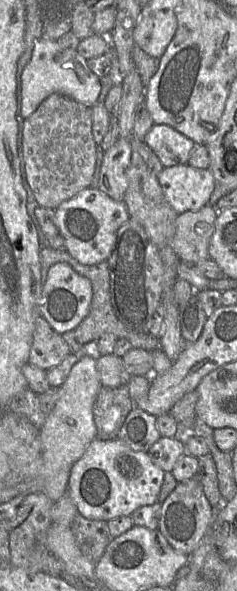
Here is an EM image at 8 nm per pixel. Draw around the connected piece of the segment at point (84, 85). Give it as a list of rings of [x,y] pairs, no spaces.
[[[41,38],[35,43],[31,59],[21,75],[21,116],[29,118],[48,96],[55,93],[92,108],[97,104],[100,91],[100,78],[92,73],[87,60],[76,50],[64,49],[54,40]]]

